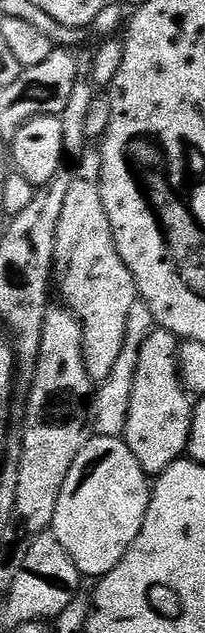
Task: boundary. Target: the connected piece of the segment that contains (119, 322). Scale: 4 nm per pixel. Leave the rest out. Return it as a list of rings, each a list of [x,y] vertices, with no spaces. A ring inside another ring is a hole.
[[[86,148],[81,160],[76,162],[77,178],[71,183],[67,194],[67,203],[63,203],[63,215],[59,215],[59,227],[55,235],[55,255],[53,256],[53,281],[55,289],[61,292],[60,300],[77,316],[83,331],[83,355],[89,378],[100,383],[111,375],[111,370],[119,359],[119,351],[123,351],[123,343],[127,335],[127,314],[131,312],[131,303],[138,301],[137,284],[127,271],[123,259],[119,259],[119,251],[115,247],[115,239],[111,235],[111,223],[107,219],[107,211],[103,207],[101,194],[101,155],[96,148]]]

